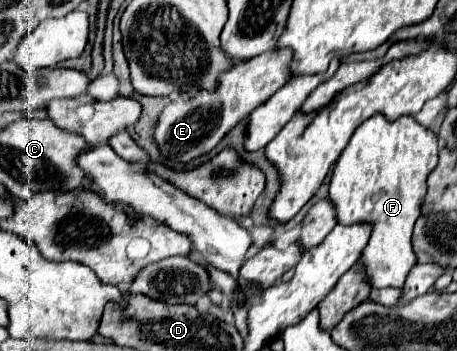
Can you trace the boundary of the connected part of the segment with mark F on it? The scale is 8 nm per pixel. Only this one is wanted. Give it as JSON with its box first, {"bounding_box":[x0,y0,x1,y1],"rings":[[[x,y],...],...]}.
{"bounding_box":[328,114,438,288],"rings":[[[382,114],[368,118],[356,128],[348,146],[340,154],[330,178],[328,198],[336,208],[338,224],[372,226],[372,236],[358,260],[364,266],[364,276],[372,288],[388,288],[388,286],[402,288],[410,268],[416,264],[410,236],[412,236],[412,226],[420,216],[422,196],[426,196],[426,176],[436,168],[436,164],[438,164],[436,136],[430,130],[426,130],[422,124],[418,124],[412,116],[402,116],[392,124],[388,124],[388,120]]]}

